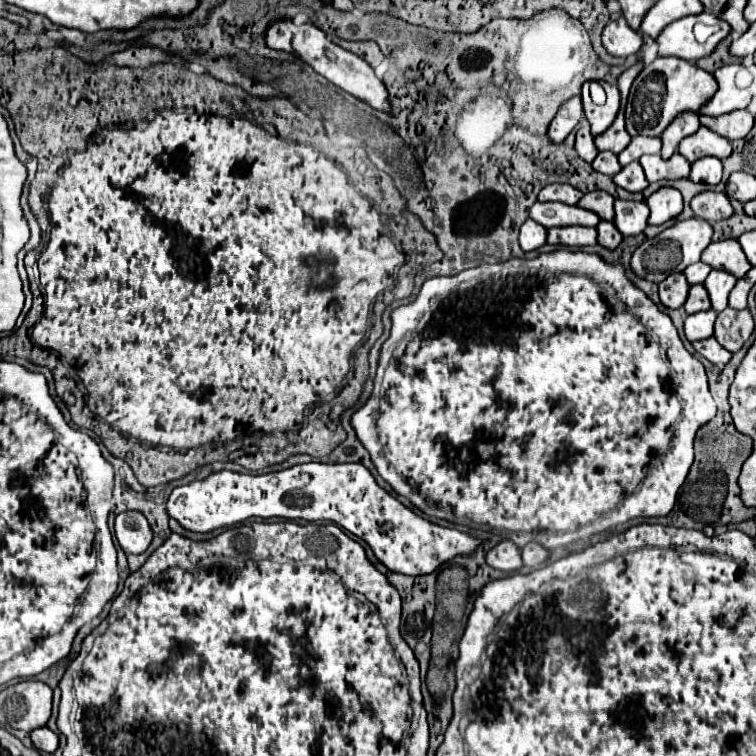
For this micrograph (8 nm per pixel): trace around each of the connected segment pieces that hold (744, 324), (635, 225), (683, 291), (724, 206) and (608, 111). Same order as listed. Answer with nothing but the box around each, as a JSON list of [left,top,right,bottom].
[[714,307,754,353],[614,199,648,235],[660,273,690,309],[690,191,734,223],[582,81,620,135]]

